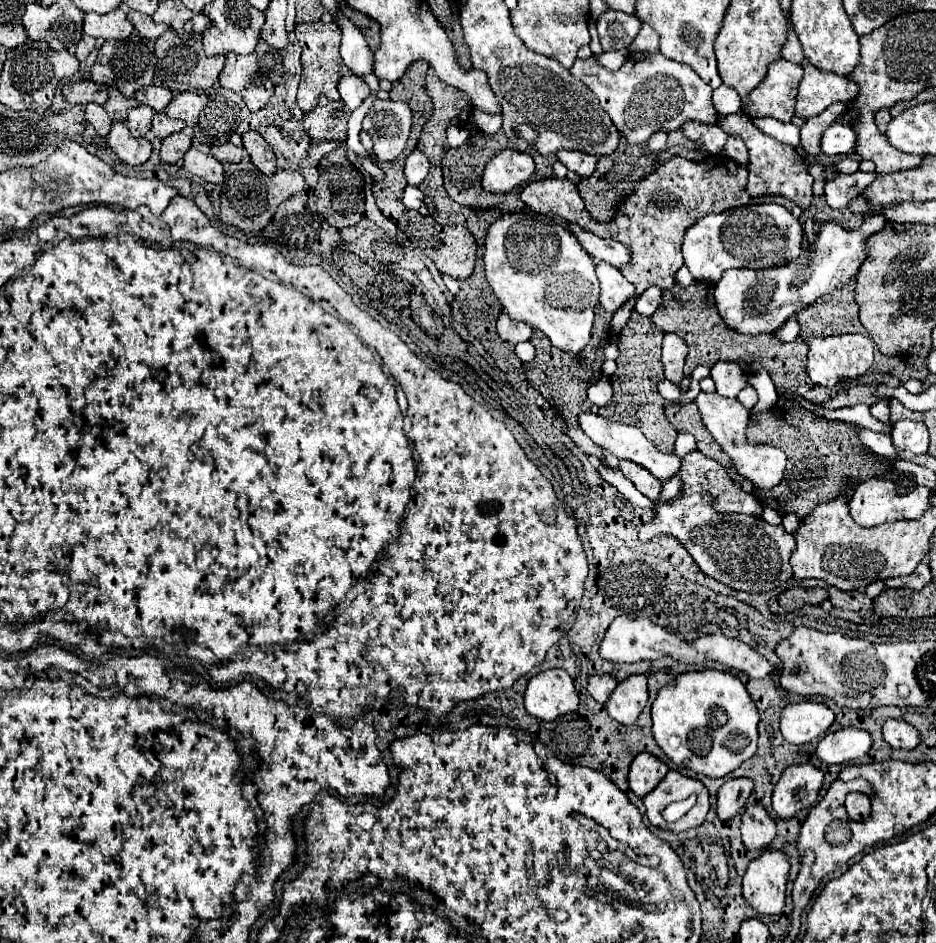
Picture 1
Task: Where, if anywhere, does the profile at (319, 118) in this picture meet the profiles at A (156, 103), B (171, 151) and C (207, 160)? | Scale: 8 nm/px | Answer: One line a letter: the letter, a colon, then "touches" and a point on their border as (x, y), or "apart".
A: apart
B: apart
C: apart

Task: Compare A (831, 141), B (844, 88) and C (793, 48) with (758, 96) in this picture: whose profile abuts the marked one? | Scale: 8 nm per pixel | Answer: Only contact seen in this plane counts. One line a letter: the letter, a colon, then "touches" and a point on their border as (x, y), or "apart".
A: apart
B: touches (798, 87)
C: touches (790, 61)

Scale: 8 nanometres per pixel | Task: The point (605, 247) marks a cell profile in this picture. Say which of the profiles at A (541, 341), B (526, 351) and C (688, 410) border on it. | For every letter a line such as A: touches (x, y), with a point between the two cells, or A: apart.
A: apart
B: apart
C: apart

